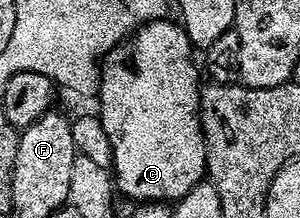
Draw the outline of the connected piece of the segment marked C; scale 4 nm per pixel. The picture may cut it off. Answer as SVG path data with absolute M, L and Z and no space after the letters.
M171 18L162 20L150 20L149 23L136 28L123 43L111 49L101 61L99 73L99 109L97 115L101 126L105 126L105 134L109 134L109 146L113 146L113 184L120 193L122 191L135 202L178 202L193 186L197 186L204 179L207 170L207 143L203 137L203 126L199 123L199 94L201 91L201 79L199 72L195 69L195 60L191 57L193 42L187 36L182 23L171 21Z

